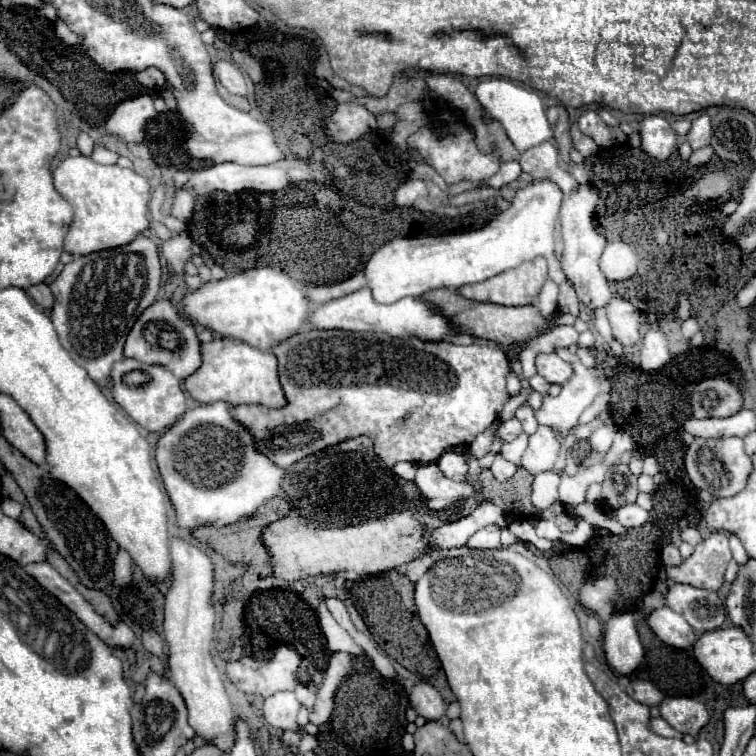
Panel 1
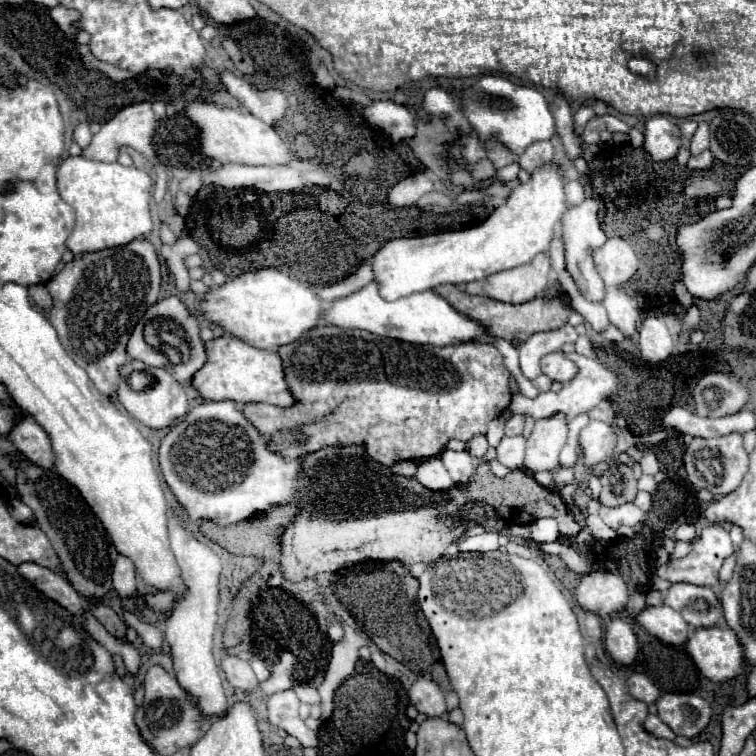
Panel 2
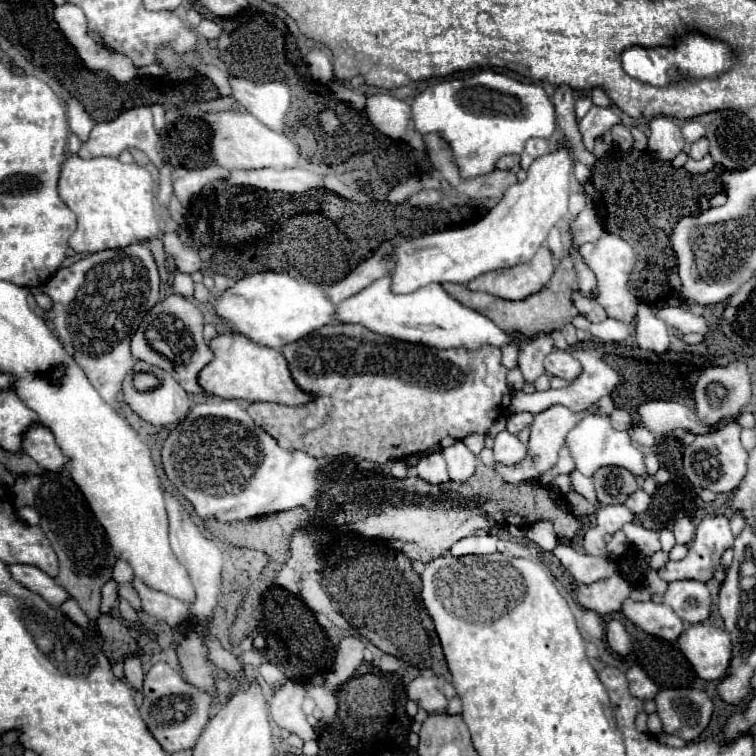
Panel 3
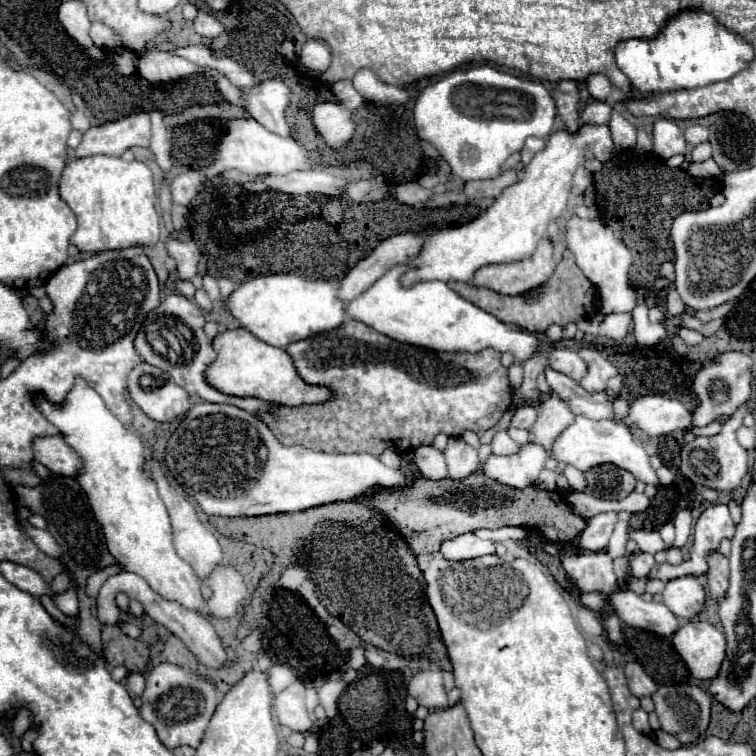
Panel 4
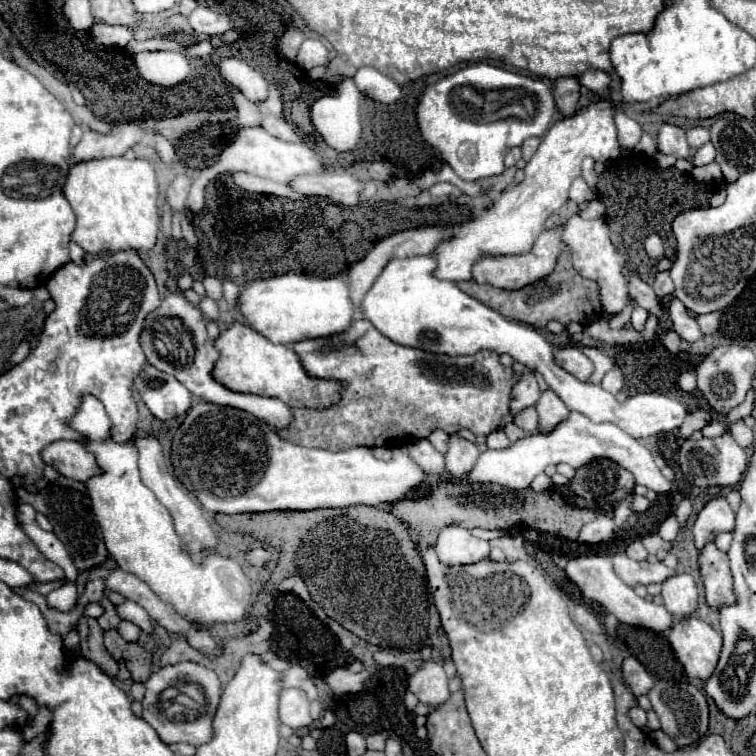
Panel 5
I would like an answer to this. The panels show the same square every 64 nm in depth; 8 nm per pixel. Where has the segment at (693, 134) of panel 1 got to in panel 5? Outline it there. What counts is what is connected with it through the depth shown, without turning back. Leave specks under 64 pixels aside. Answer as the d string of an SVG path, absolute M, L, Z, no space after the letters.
M708 142L708 144L704 144L700 150L694 152L694 156L692 156L692 164L694 164L694 166L706 166L706 164L714 162L714 156L716 156L714 144Z

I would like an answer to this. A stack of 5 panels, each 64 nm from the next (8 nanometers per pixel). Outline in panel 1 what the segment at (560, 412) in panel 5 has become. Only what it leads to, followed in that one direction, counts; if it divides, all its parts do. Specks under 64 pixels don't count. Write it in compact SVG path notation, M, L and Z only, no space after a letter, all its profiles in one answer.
M538 426L522 456L522 468L526 468L530 474L552 470L560 456L560 448L562 442L558 442L556 432L550 426Z

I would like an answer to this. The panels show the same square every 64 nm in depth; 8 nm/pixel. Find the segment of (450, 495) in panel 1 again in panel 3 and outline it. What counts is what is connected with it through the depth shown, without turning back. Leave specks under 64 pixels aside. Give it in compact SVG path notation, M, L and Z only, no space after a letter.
M434 450L430 454L424 454L418 464L416 464L416 472L420 478L428 480L430 484L440 484L440 482L448 482L448 470L444 468L444 458L440 450Z

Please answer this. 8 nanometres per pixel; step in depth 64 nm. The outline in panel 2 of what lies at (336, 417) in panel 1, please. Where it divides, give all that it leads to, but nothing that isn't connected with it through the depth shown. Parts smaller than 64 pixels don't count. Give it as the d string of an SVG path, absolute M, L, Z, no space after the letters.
M316 326L308 332L304 332L304 336L300 336L296 342L280 346L278 352L280 352L280 358L284 360L286 380L288 380L290 390L296 396L296 404L292 408L278 408L272 404L246 404L242 412L258 428L258 432L268 440L270 448L274 452L280 452L282 456L288 456L288 458L306 456L306 454L312 454L312 452L328 448L328 446L364 446L368 458L372 458L380 464L386 464L386 466L392 466L394 462L400 462L400 460L424 460L430 456L438 456L446 448L446 442L450 438L458 438L462 442L468 442L476 434L486 434L488 424L508 408L510 398L512 398L510 388L508 388L510 372L506 370L506 366L502 362L502 354L492 344L472 342L472 344L454 344L454 346L438 348L438 346L422 346L422 344L410 344L410 342L400 342L400 340L392 340L392 338L382 338L382 336L370 334L366 330L344 330L344 328L336 328L336 326Z

